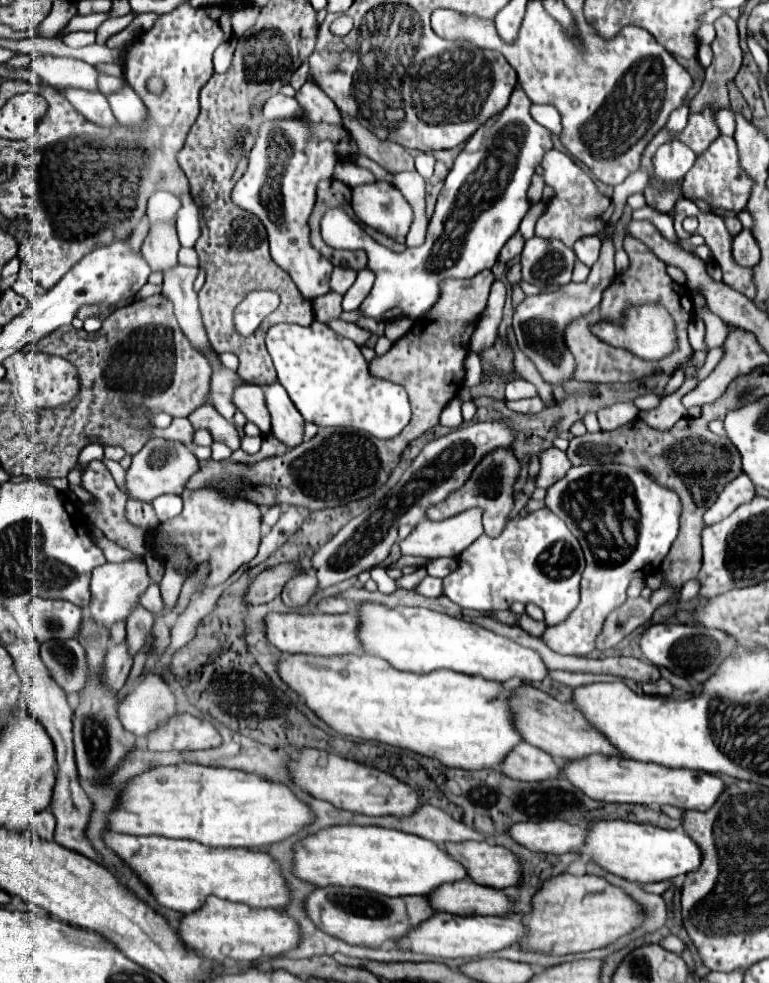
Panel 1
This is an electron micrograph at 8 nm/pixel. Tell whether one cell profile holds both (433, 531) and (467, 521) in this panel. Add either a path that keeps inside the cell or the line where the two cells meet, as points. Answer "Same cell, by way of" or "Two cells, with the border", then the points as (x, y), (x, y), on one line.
Same cell, by way of (450, 529)

